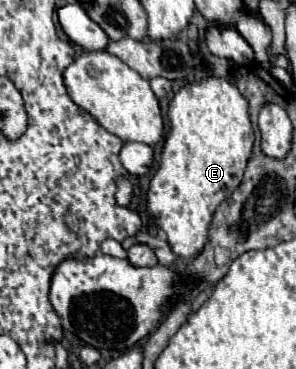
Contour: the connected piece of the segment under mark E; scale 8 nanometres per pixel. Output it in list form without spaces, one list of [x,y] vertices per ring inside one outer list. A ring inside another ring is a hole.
[[[208,77],[200,85],[184,85],[168,107],[170,133],[166,137],[160,167],[150,181],[148,213],[168,235],[168,243],[178,257],[194,257],[208,243],[208,227],[222,201],[232,197],[244,179],[244,171],[254,147],[254,129],[250,121],[248,99],[226,79]]]

